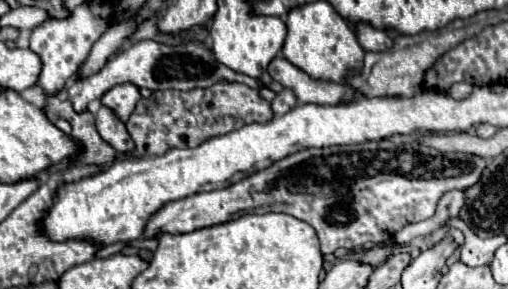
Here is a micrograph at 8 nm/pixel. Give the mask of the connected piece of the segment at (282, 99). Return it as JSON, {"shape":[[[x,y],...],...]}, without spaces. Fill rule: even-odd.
{"shape":[[[283,88],[283,90],[271,100],[271,106],[273,106],[273,112],[275,112],[275,114],[285,114],[287,110],[291,110],[291,108],[297,106],[297,98],[295,98],[295,94],[293,94],[289,88]]]}

